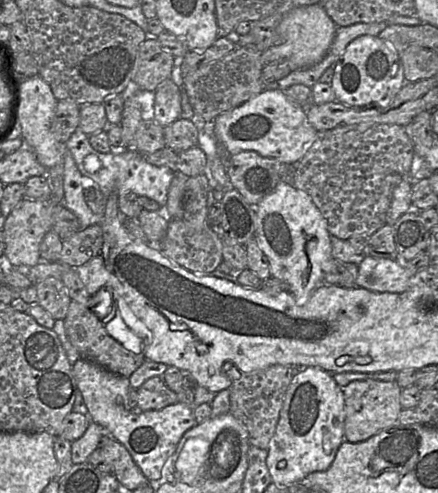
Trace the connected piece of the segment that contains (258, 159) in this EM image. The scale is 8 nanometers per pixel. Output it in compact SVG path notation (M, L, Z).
M242 151L230 156L228 163L224 165L225 171L235 190L251 205L257 204L267 195L272 193L280 182L294 187L295 165L281 162L274 158L267 158L254 151Z

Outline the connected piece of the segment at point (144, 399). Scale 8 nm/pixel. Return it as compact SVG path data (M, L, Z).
M162 376L145 381L137 390L137 405L142 411L161 410L178 402L178 395L165 384Z

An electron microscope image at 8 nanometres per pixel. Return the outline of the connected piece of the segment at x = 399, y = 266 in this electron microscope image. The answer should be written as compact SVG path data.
M367 255L357 267L356 285L373 292L402 293L414 280L404 263L397 259Z

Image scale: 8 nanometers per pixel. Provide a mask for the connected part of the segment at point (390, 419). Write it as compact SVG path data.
M356 380L343 387L344 394L344 439L351 443L364 441L398 422L402 410L400 394L402 388L395 382L380 380Z

